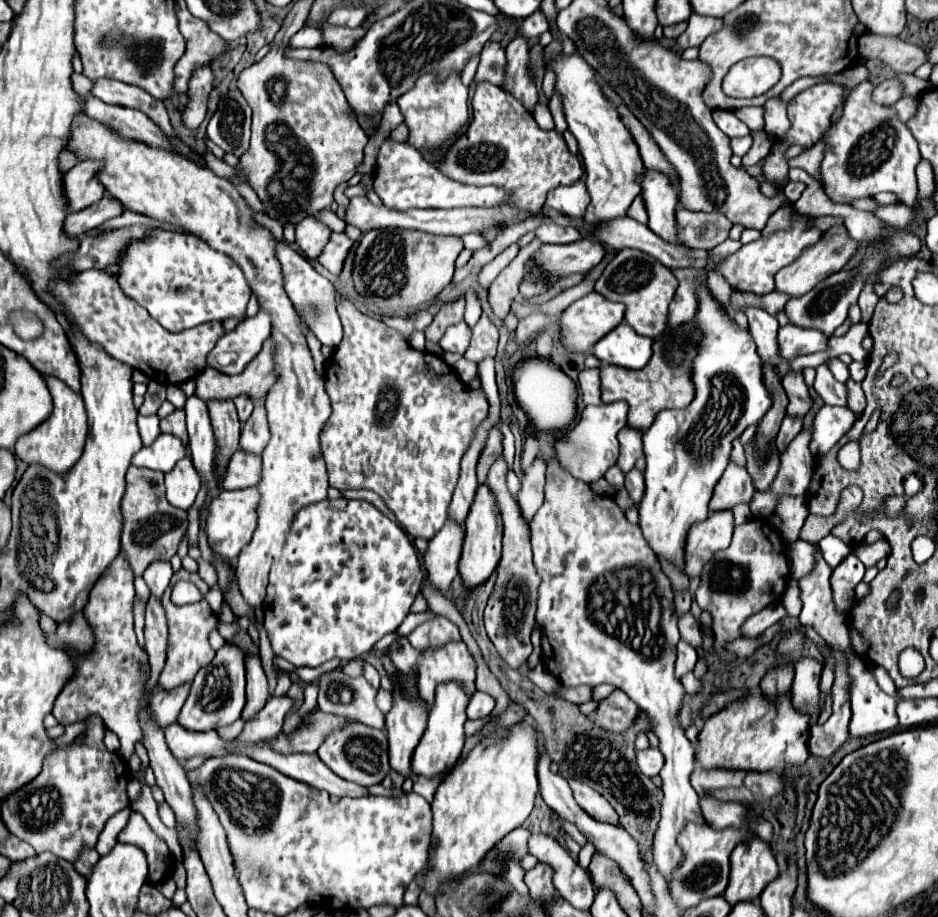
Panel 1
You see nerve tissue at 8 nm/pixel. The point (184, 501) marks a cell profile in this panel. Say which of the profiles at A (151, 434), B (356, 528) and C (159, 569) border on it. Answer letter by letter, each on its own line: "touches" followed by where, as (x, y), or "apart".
A: apart
B: apart
C: apart

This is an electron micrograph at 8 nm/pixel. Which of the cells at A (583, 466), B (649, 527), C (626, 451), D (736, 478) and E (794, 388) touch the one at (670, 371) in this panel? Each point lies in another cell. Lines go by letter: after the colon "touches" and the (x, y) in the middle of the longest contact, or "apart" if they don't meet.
A: touches (625, 403)
B: touches (689, 379)
C: touches (634, 428)
D: apart
E: apart

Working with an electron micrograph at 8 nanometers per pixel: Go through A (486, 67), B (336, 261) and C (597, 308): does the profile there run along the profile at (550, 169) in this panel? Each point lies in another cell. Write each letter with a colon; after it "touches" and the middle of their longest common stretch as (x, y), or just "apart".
A: touches (489, 82)
B: apart
C: apart

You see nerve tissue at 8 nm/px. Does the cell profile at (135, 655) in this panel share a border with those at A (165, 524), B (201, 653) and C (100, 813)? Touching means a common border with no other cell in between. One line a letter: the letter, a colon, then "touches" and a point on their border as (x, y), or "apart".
A: touches (129, 561)
B: apart
C: touches (98, 716)

